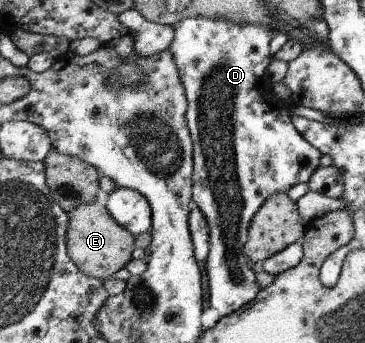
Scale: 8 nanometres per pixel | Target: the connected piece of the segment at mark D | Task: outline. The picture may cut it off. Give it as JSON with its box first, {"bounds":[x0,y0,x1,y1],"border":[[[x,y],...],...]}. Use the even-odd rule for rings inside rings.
{"bounds":[168,18,323,317],"border":[[[182,18],[177,24],[172,25],[175,29],[174,41],[170,44],[168,51],[173,54],[180,70],[181,80],[184,82],[185,94],[188,98],[188,126],[189,132],[194,133],[194,203],[202,210],[209,224],[211,245],[209,257],[206,261],[208,273],[208,287],[210,288],[210,307],[216,309],[221,317],[230,316],[234,312],[248,307],[256,299],[262,287],[257,282],[257,274],[251,269],[248,257],[244,253],[244,245],[249,239],[249,225],[256,213],[261,209],[261,205],[269,199],[273,193],[286,192],[298,183],[307,183],[312,174],[321,166],[320,159],[323,153],[316,149],[301,133],[298,133],[293,124],[294,109],[291,109],[291,102],[274,93],[273,83],[269,79],[266,71],[268,64],[273,60],[270,54],[270,45],[274,45],[274,37],[278,37],[278,31],[267,26],[252,26],[246,22],[229,22],[225,19],[212,18]]]}

